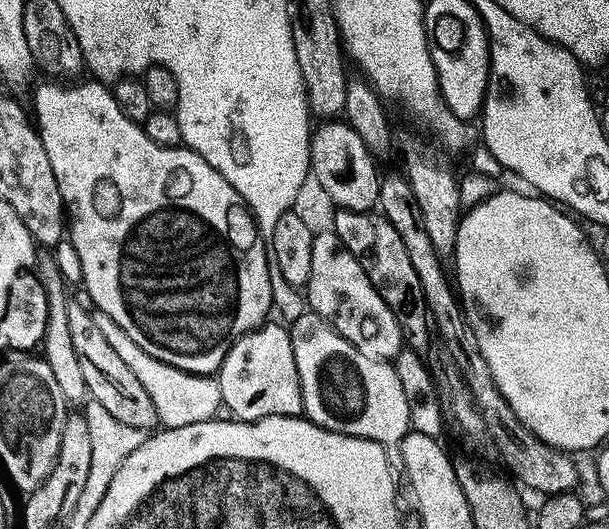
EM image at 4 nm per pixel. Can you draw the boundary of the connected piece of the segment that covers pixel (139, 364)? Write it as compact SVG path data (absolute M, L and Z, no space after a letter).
M96 312L95 322L98 329L105 334L109 347L113 347L113 351L117 351L117 355L121 355L123 362L129 366L129 371L133 371L133 375L141 379L141 387L149 391L149 399L153 399L153 407L157 407L159 420L167 429L180 429L193 423L214 421L220 416L219 409L224 408L222 388L214 376L196 377L193 373L174 369L153 359L148 353L141 351L141 347L137 347L137 343L133 343L133 339L129 339L129 335L125 335L125 331L121 331L121 327L117 327L113 319L109 319L109 315Z

